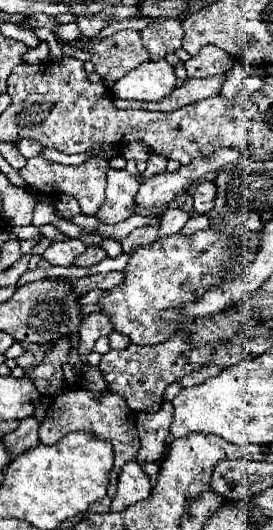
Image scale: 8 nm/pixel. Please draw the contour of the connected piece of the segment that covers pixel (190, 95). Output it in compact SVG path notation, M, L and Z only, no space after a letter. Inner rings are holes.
M213 75L209 79L187 79L183 87L175 89L171 95L167 95L157 103L143 103L143 101L121 101L121 99L113 99L113 105L117 109L147 109L147 111L173 111L175 107L183 107L189 105L193 101L205 99L205 97L213 97L221 91L226 75Z

